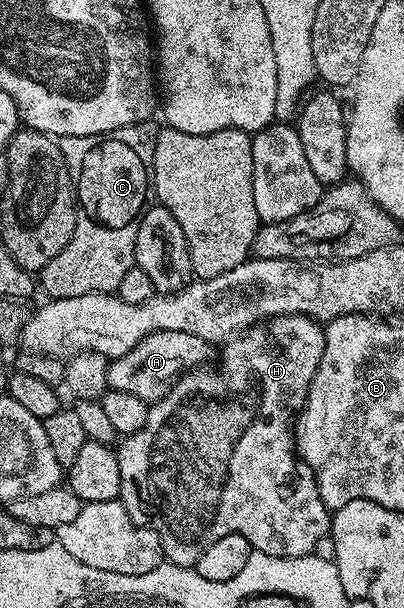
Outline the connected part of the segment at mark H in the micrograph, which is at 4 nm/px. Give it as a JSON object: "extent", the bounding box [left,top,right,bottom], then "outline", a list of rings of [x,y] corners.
{"extent":[116,316,331,568],"outline":[[[275,316],[264,322],[258,322],[253,325],[252,328],[245,329],[244,332],[225,341],[223,347],[219,352],[219,360],[221,356],[221,376],[217,372],[205,372],[209,370],[190,370],[185,375],[178,378],[167,395],[161,400],[152,401],[149,404],[149,413],[147,414],[147,422],[143,426],[143,430],[139,430],[135,434],[124,437],[120,441],[121,448],[116,449],[117,457],[119,458],[119,478],[121,479],[121,494],[120,501],[125,505],[127,514],[131,514],[131,518],[139,526],[144,528],[153,528],[159,534],[159,542],[163,546],[165,551],[165,560],[171,564],[178,564],[184,568],[191,568],[196,565],[197,559],[203,554],[203,550],[207,550],[207,546],[211,546],[211,542],[219,542],[219,538],[227,538],[227,534],[239,533],[243,538],[247,538],[250,549],[255,552],[262,552],[263,554],[271,554],[272,556],[308,556],[314,551],[313,548],[321,539],[328,537],[331,532],[331,510],[323,502],[323,498],[319,494],[319,486],[315,482],[312,472],[308,470],[302,470],[299,467],[298,457],[295,455],[295,417],[298,415],[300,409],[305,406],[305,399],[309,396],[309,383],[313,380],[313,375],[317,372],[317,367],[321,361],[321,355],[323,354],[323,346],[325,345],[325,333],[322,325],[318,321],[313,320],[310,316]]]}

